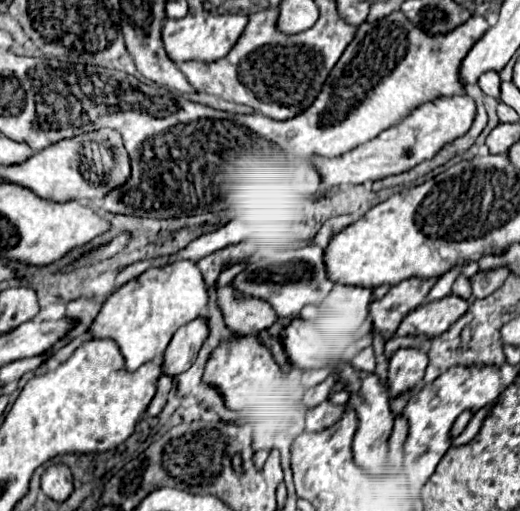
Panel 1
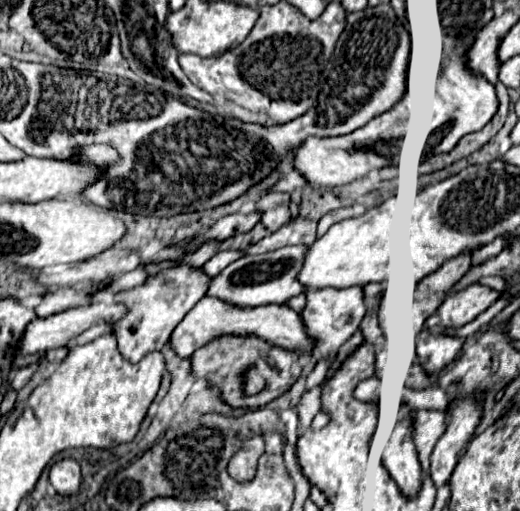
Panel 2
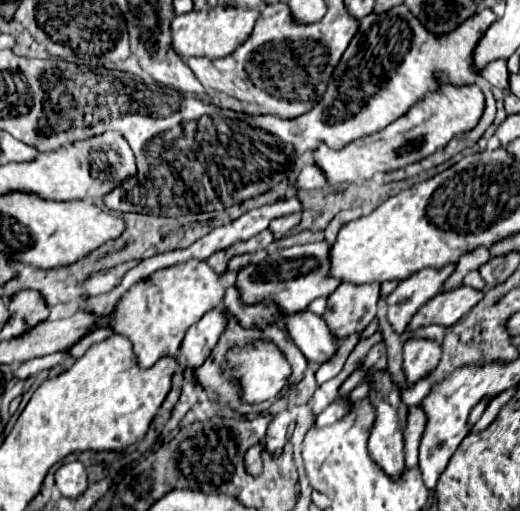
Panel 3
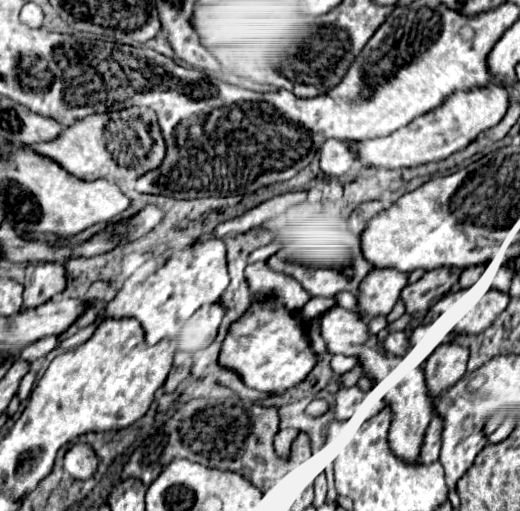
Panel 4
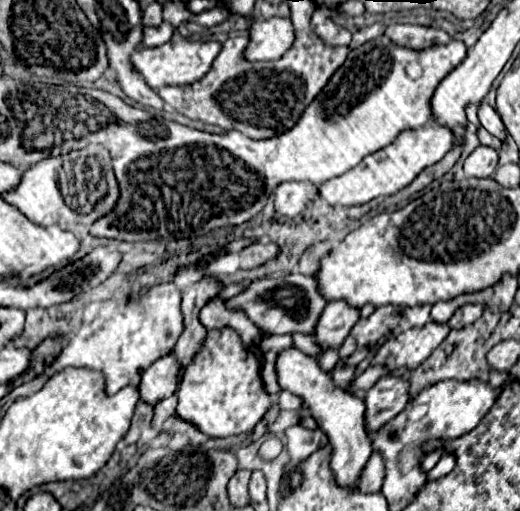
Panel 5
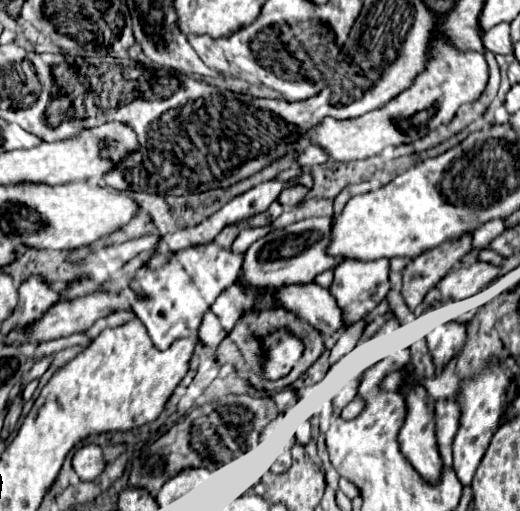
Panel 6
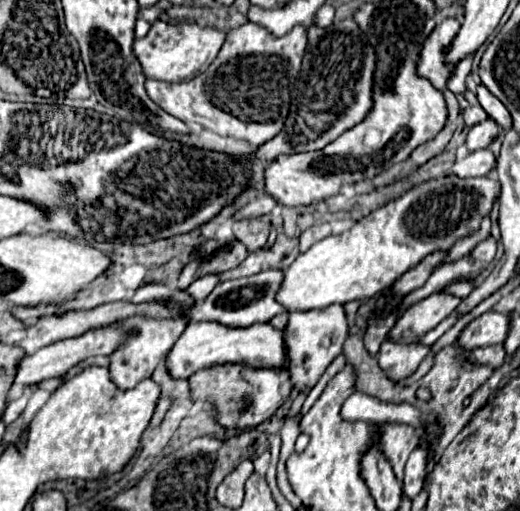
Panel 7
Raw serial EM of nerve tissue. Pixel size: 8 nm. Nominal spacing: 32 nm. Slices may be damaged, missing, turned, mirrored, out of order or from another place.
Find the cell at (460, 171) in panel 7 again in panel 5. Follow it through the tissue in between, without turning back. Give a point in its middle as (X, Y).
(510, 176)

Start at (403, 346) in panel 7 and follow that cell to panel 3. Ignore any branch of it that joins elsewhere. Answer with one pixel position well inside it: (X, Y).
(421, 356)

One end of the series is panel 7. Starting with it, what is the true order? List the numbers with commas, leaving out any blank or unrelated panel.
7, 2, 6, 3, 1, 4, 5

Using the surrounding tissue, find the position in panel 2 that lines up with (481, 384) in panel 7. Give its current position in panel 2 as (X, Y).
(518, 377)

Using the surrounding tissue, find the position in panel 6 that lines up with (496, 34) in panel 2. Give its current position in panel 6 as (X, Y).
(481, 0)

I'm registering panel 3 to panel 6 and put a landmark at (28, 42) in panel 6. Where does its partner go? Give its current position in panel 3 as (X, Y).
(22, 49)

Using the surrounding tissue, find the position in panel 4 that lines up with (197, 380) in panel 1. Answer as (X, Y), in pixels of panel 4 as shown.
(217, 356)

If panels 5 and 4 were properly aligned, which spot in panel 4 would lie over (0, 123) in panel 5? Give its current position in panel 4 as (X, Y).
(44, 75)

